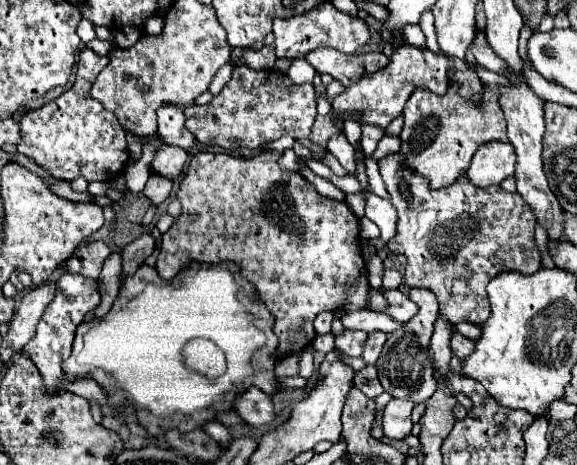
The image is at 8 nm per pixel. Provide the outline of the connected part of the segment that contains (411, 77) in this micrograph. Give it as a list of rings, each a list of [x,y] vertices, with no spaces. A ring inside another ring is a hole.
[[[394,29],[392,39],[394,39],[394,43],[392,43],[394,53],[390,55],[390,63],[384,69],[370,73],[368,77],[362,77],[356,85],[348,87],[340,97],[336,97],[332,101],[332,107],[336,111],[342,111],[344,119],[352,117],[358,123],[374,123],[374,125],[386,127],[394,117],[398,117],[402,113],[408,97],[412,95],[412,91],[416,87],[424,87],[436,95],[444,95],[444,91],[448,87],[450,59],[446,59],[442,53],[430,51],[428,47],[420,49],[420,47],[414,47],[410,43],[404,43],[400,29]],[[352,109],[362,111],[362,115],[360,117],[350,115]]]

